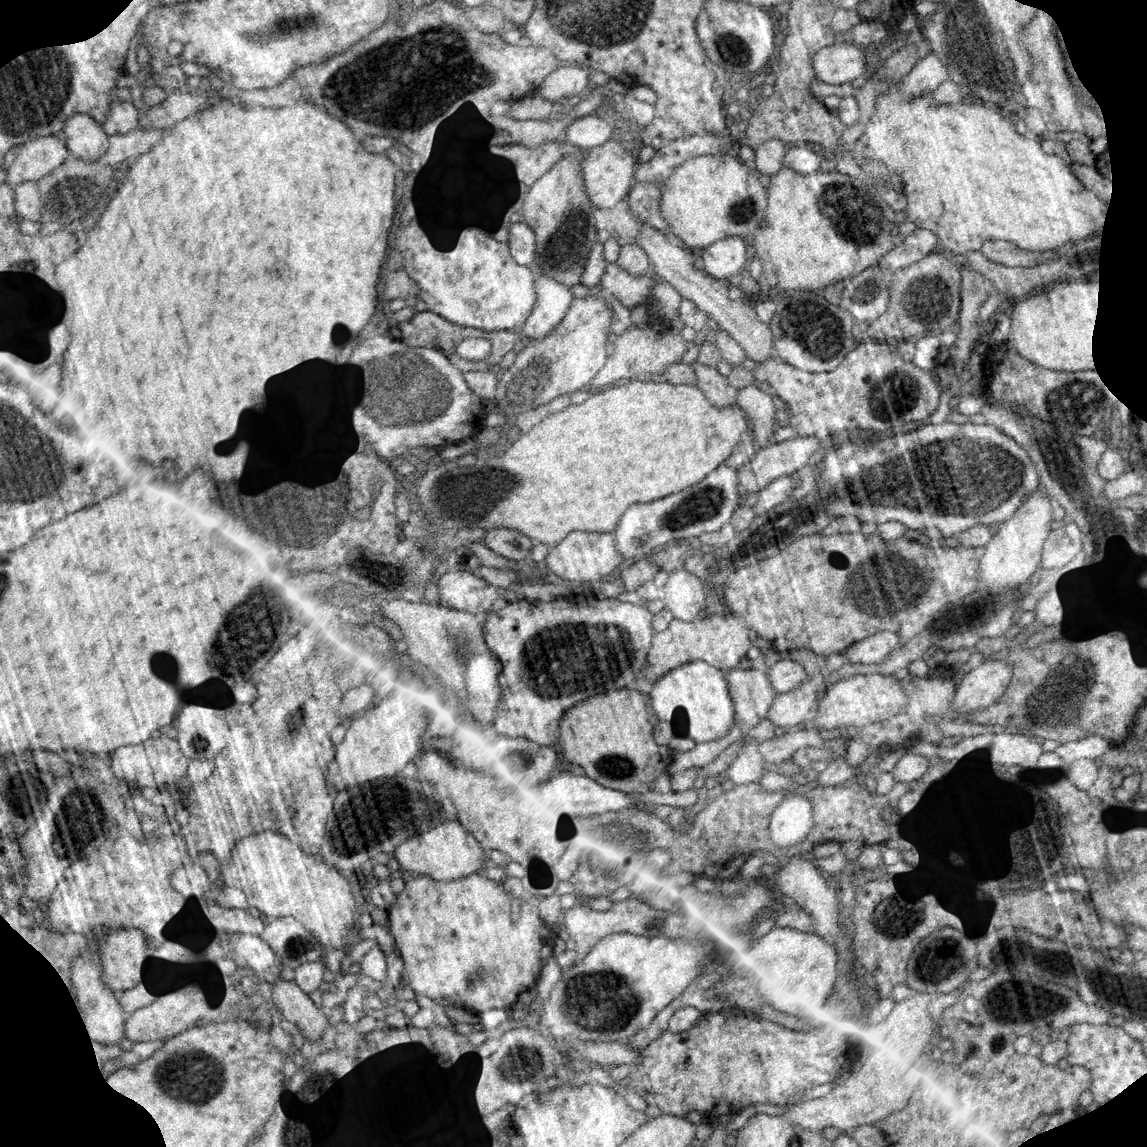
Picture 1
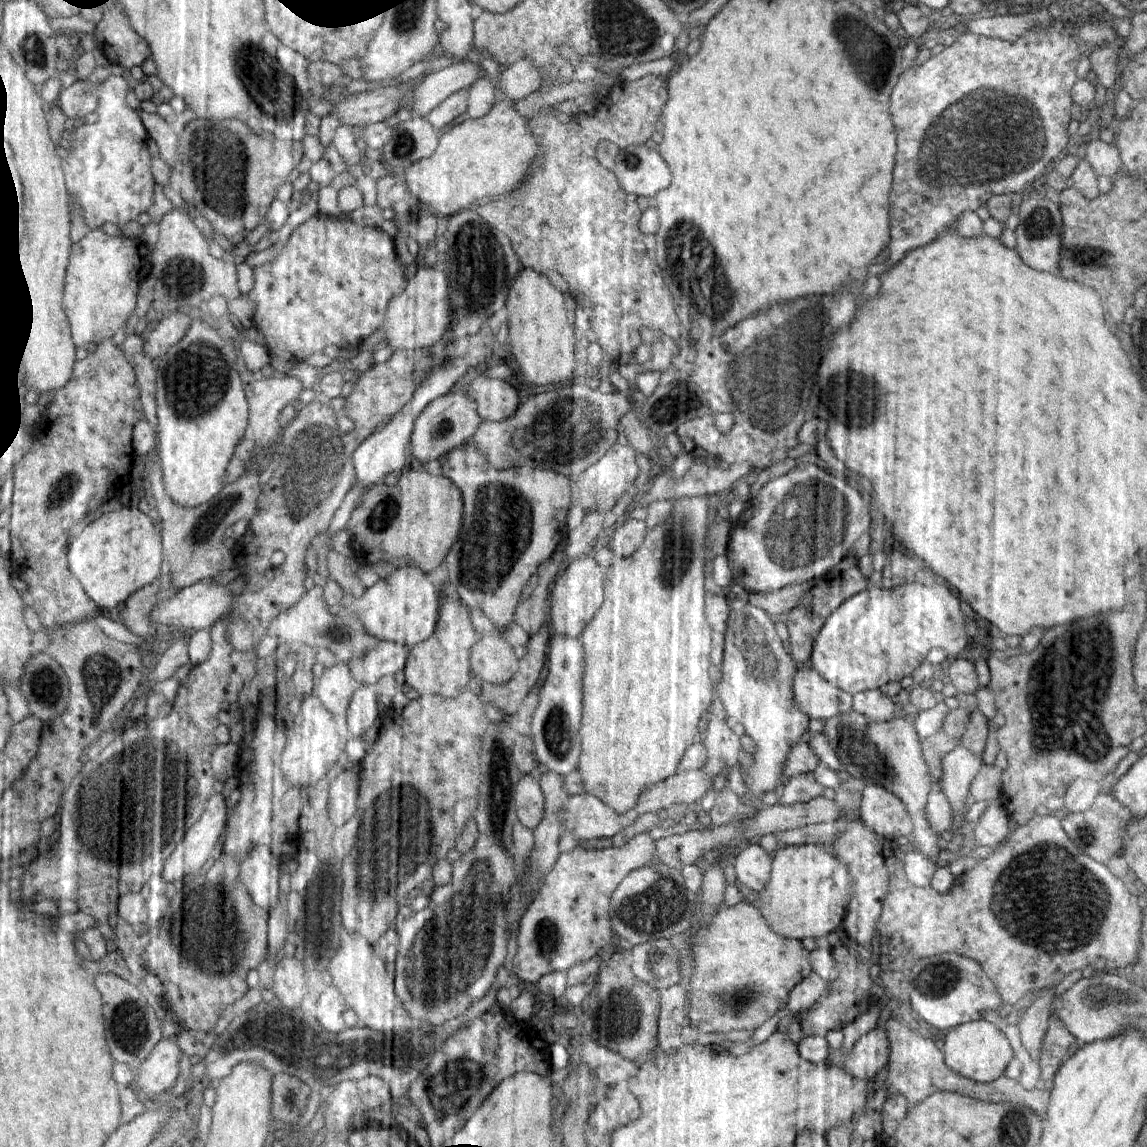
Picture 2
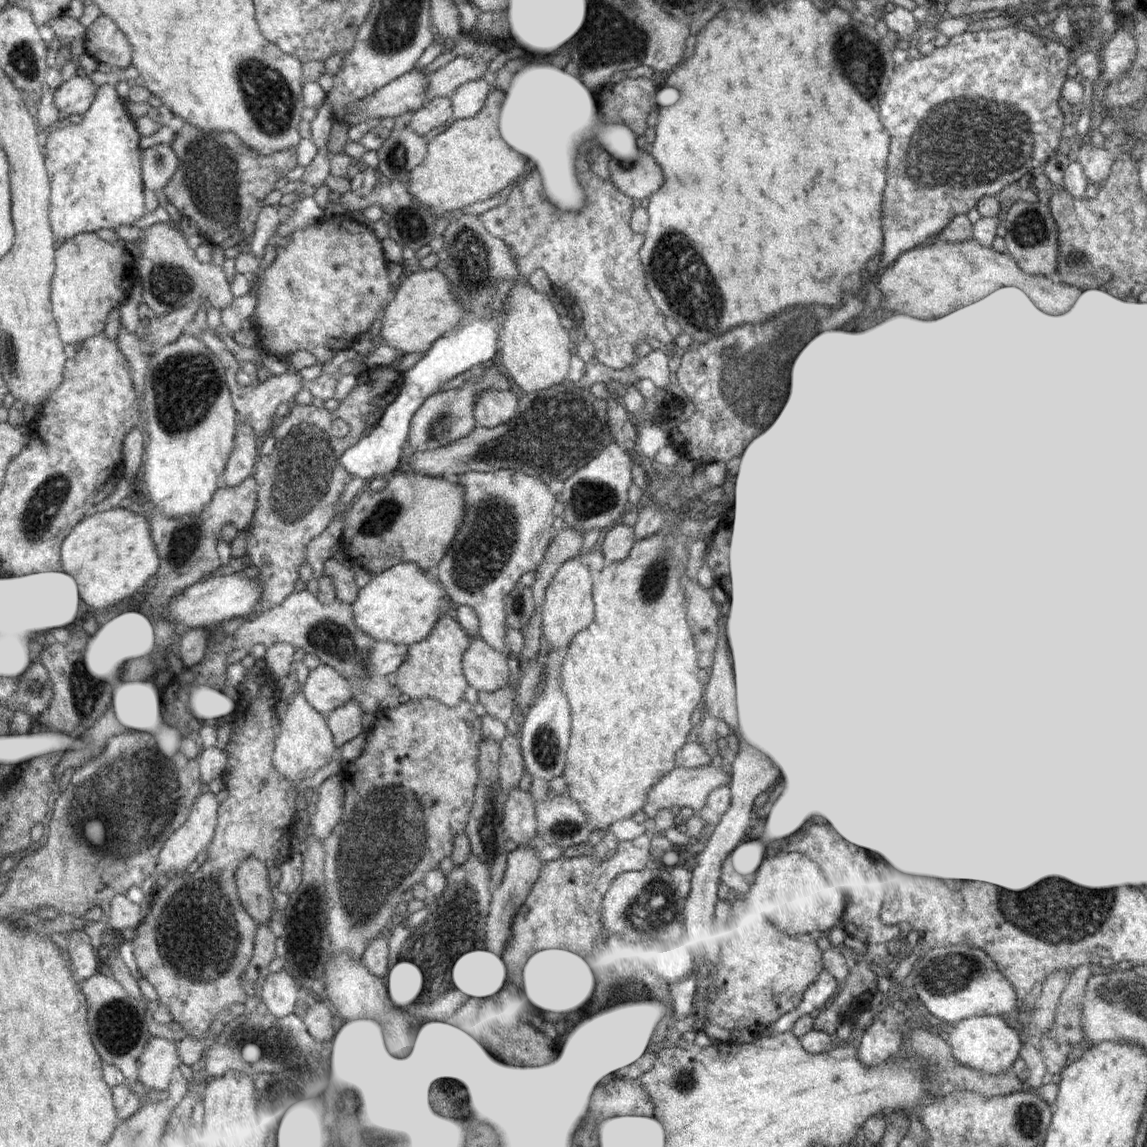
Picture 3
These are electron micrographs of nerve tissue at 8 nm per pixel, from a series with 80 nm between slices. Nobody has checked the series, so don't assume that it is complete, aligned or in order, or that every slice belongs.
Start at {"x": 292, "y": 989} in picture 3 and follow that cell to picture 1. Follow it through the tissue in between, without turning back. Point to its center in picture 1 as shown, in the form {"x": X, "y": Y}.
{"x": 1054, "y": 606}

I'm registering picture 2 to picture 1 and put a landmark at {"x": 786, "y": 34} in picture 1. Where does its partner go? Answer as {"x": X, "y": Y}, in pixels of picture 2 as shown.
{"x": 918, "y": 1037}

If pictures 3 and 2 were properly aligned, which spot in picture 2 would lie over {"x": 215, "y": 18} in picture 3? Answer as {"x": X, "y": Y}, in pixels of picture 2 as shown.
{"x": 224, "y": 15}

